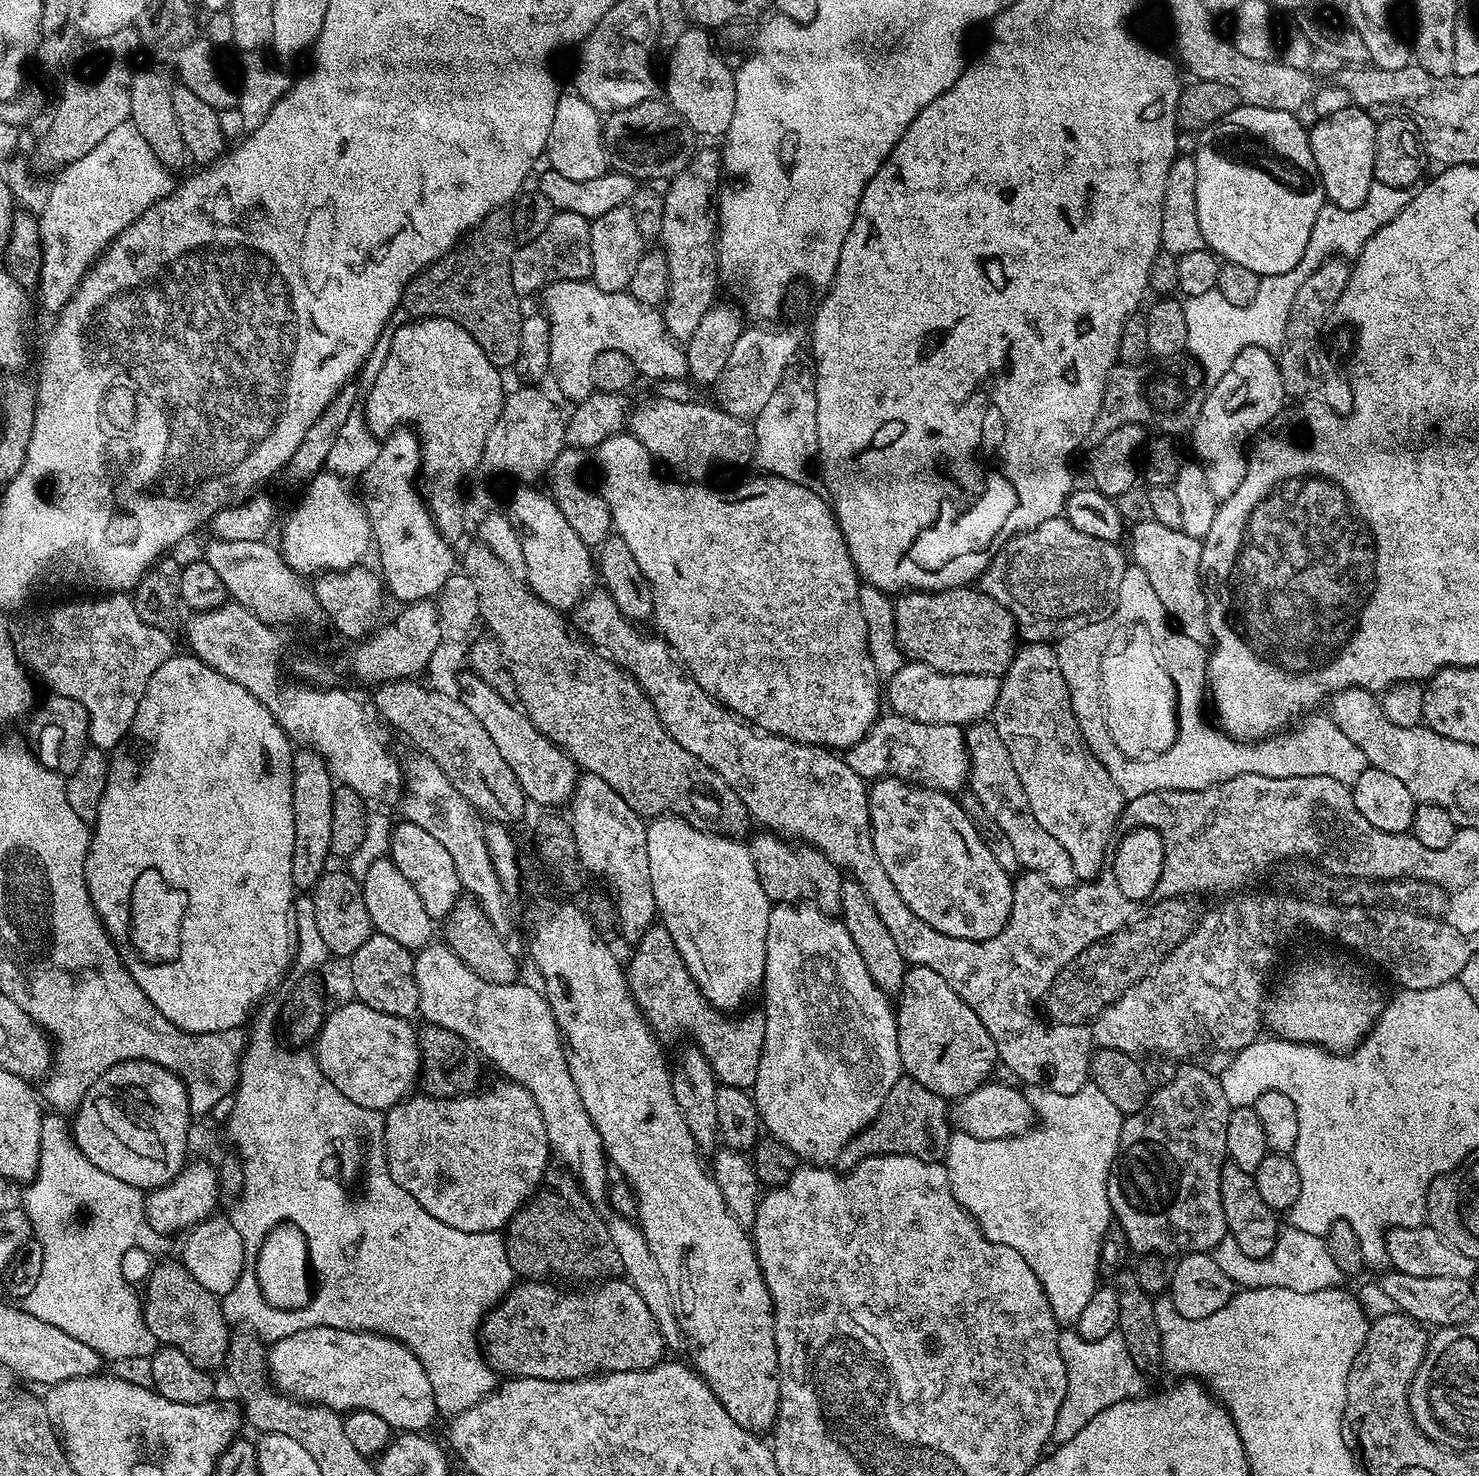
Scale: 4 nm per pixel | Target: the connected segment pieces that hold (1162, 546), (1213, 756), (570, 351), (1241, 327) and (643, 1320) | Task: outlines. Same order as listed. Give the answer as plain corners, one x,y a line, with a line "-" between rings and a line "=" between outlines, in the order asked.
1151,519
1131,527
1129,542
1131,561
1146,571
1154,594
1162,601
1162,606
1174,621
1175,627
1186,634
1186,638
1194,638
1194,642
1204,644
1209,639
1208,599
1204,593
1204,581
1200,579
1201,541
1195,540
1180,528
1162,526
=
1107,623
1087,624
1074,630
1066,638
1056,641
1054,647
1058,666
1062,666
1062,676
1066,678
1070,690
1070,702
1074,718
1078,722
1078,730
1094,758
1098,758
1098,762
1106,766
1110,778
1114,778
1114,786
1122,790
1125,801
1151,792
1206,790
1214,784
1221,784
1242,774
1262,774
1266,778
1325,776
1351,782
1356,779
1357,772
1366,767
1362,750
1358,750
1358,746
1354,746
1354,742
1350,742
1350,738
1346,738
1346,734
1342,734
1342,730
1338,730
1330,718
1305,719
1305,724
1293,732
1285,731
1246,746
1245,741
1233,740
1205,715
1200,722
1206,727
1184,728
1184,744
1176,740
1176,752
1165,751
1168,760
1162,759
1159,754
1142,760
1123,756
1108,733
1100,695
1100,659
1110,643
1108,627
=
567,280
546,286
542,293
544,317
550,322
550,376
571,402
592,395
592,367
603,351
626,354
641,377
684,380
688,374
685,349
670,335
664,317
655,307
640,304
626,292
607,292
587,280
=
1373,182
1370,194
1366,194
1366,202
1362,202
1358,210
1342,210
1325,202
1322,210
1318,210
1318,218
1314,218
1314,230
1310,230
1310,242
1306,242
1306,254
1302,254
1302,262
1298,262
1294,270
1286,270
1286,274
1261,276
1258,292
1248,306
1232,306
1218,291
1187,297
1183,301
1187,355
1204,371
1205,381
1209,385
1216,384
1218,378
1230,370
1234,358
1238,358
1242,350
1277,344
1280,336
1283,336
1288,306
1292,296
1295,296
1296,288
1301,287
1301,281
1319,273
1333,258
1355,258
1378,229
1402,214
1413,195
1412,188
1395,188
=
613,1278
584,1286
581,1292
567,1292
540,1280
520,1282
484,1318
478,1333
484,1359
497,1373
508,1378
583,1380
610,1372
641,1372
665,1359
666,1345
654,1314
642,1302
638,1290
624,1278

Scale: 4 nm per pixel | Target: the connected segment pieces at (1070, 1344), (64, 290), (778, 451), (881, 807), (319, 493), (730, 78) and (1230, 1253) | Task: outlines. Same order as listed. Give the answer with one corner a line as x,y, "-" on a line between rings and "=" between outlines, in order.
1074,1330
1061,1331
1058,1338
1058,1350
1062,1354
1062,1362
1066,1362
1066,1398
1058,1410
1058,1418
1054,1422
1051,1443
1065,1444
1094,1418
1094,1414
1102,1414
1106,1406
1114,1406
1123,1400
1135,1400
1145,1391
1145,1373
1138,1370
1130,1350
1126,1350
1126,1342
1119,1331
1106,1334
1106,1338
1083,1340
=
131,122
122,126
114,126
114,130
110,130
110,134
106,134
106,138
102,138
102,142
98,142
98,146
94,146
94,150
90,150
90,154
82,154
82,158
78,158
78,162
65,164
63,168
59,169
57,176
60,177
57,178
52,189
48,192
48,197
44,200
44,213
39,213
38,216
40,225
40,283
38,293
40,292
41,302
52,311
52,314
58,314
68,305
70,298
76,292
77,286
84,283
84,275
104,255
108,245
115,240
116,236
125,232
151,204
157,204
162,198
171,196
176,191
177,186
177,181
172,180
173,173
166,166
162,166
162,162
158,162
158,158
154,158
154,150
150,150
146,138
142,138
142,134
138,134
138,130
=
793,366
785,370
782,382
778,382
778,390
774,390
774,395
767,400
766,407
762,409
762,414
756,416
754,431
756,433
756,448
752,452
752,464
755,465
755,467
760,467
757,469
759,469
761,473
769,476
777,476
778,478
786,478
790,482
798,482
799,484
808,484
809,481
811,481
812,472
814,476
814,461
818,456
818,398
816,397
816,378
809,369
807,372
804,368
=
882,776
871,781
868,809
878,862
882,862
890,882
894,882
894,890
902,894
902,902
906,902
906,906
926,922
926,926
934,926
934,930
950,938
963,940
989,940
1002,931
1012,909
1013,877
998,866
986,842
978,838
974,822
970,822
955,795
921,788
907,780
899,780
897,776
=
322,470
312,480
307,481
304,493
296,504
296,509
284,520
284,529
280,532
278,547
286,563
294,571
301,574
321,574
326,572
340,572
357,567
361,563
360,556
364,556
373,547
372,527
368,516
364,513
364,505
356,500
344,489
345,481
336,476
331,470
=
690,26
667,55
668,73
662,76
666,103
689,124
697,137
723,137
730,126
730,118
734,118
736,74
717,52
713,33
=
1288,1226
1279,1231
1270,1255
1260,1259
1243,1253
1231,1235
1224,1236
1224,1264
1218,1264
1233,1285
1240,1288
1284,1288
1296,1293
1312,1293
1316,1289
1339,1287
1344,1275
1333,1261
1325,1239

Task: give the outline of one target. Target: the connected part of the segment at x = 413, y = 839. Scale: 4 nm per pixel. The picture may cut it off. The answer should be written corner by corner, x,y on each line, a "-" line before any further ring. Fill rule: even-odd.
401,819
392,829
392,847
390,858
403,876
414,886
418,898
422,898
422,906
426,906
426,914
430,914
433,922
443,921
450,914
454,902
462,895
458,870
454,866
454,858
446,846
440,845
422,826
414,826
414,822

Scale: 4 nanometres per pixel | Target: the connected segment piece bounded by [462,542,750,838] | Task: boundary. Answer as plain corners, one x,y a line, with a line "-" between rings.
475,542
465,550
464,556
462,552
462,572
470,578
470,582
474,582
474,590
478,590
478,610
480,611
480,619
483,627
487,629
494,639
498,640
501,646
501,657
504,660
505,667
508,668
513,676
513,682
516,684
516,700
519,707
523,709
525,715
528,716
530,722
550,740
550,742
560,747
566,755
573,760
577,769
589,772
598,777
602,782
614,786
614,790
618,790
618,794
622,794
626,806
630,806
630,810
634,810
639,816
645,818
655,818
658,816
677,816
682,818
690,826
694,826
703,832
716,832
720,836
730,836
733,838
744,838
749,835
748,824
750,825
750,817
746,806
742,802
742,798
738,798
738,794
734,794
734,790
730,790
730,786
726,786
726,782
722,782
722,778
718,778
718,774
714,774
714,770
710,766
706,766
706,762
702,762
702,758
694,758
694,754
690,754
690,750
682,750
682,746
678,744
670,736
666,726
663,725
662,719
654,706
651,705
650,698
646,696
639,686
639,682
631,676
629,672
624,671
615,661
608,659
607,656
596,648
590,646
588,640
581,638
573,629
568,629
568,624
564,621
565,617
557,612
546,602
542,602
535,596
532,589
528,587
523,579
515,580
513,569
507,568
505,564
498,558
498,554
494,554
494,550
487,548
483,542

